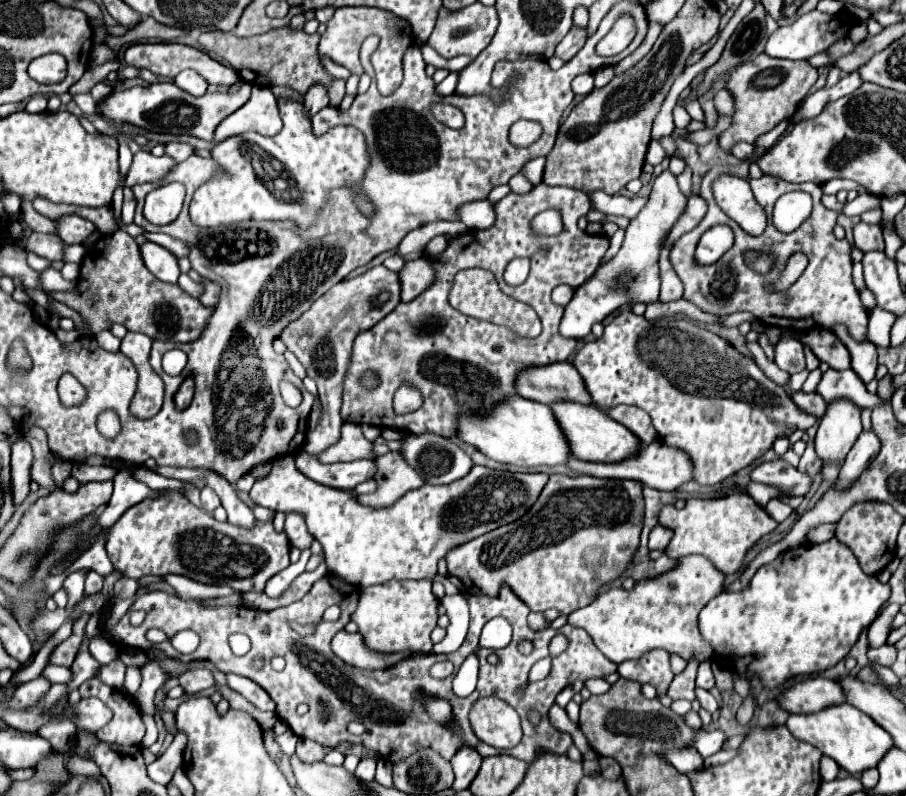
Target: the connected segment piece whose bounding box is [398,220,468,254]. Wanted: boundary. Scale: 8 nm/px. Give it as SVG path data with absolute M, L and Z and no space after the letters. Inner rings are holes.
M438 220L438 222L430 222L424 224L416 230L412 230L410 234L406 234L406 238L400 242L398 246L398 254L410 254L410 252L422 252L424 246L430 242L430 238L434 238L436 234L450 234L456 236L460 232L466 232L468 228L454 220L454 222L446 222L446 220Z

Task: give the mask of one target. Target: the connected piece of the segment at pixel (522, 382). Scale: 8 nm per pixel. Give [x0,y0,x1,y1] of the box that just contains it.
[516,362,592,404]

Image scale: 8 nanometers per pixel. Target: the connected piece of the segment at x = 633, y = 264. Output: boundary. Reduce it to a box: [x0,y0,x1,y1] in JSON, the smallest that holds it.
[560,170,686,338]

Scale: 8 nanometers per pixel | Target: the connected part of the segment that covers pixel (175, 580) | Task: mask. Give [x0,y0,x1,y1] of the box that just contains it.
[164,574,234,600]

